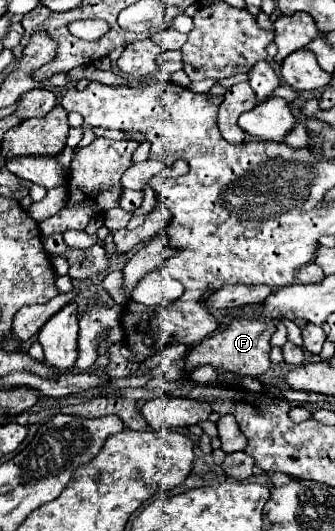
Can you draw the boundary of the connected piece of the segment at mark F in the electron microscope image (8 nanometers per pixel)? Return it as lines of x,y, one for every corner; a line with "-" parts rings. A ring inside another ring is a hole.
235,319
219,335
211,335
211,337
203,339
199,345
195,345
193,349
189,349
183,371
185,371
185,375
189,375
191,371
195,371
201,365
211,365
217,371
217,375
233,373
239,377
259,377
271,365
269,339
273,333
275,333
275,323
267,323
261,319

